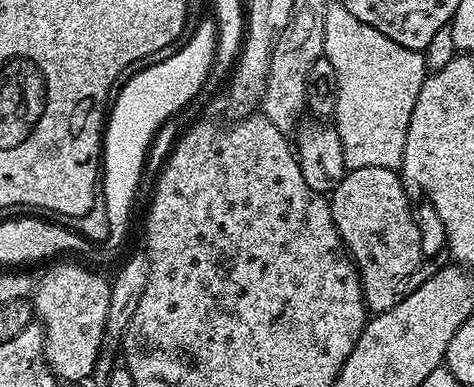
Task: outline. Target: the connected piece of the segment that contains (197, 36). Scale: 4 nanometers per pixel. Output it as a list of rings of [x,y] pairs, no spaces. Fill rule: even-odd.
[[[215,17],[202,19],[200,27],[193,32],[192,39],[181,50],[175,50],[164,56],[169,58],[161,57],[156,60],[161,62],[153,61],[148,64],[153,66],[145,65],[140,68],[145,70],[137,69],[137,74],[119,87],[120,95],[118,90],[111,103],[104,132],[104,139],[108,141],[107,179],[104,182],[107,187],[108,208],[134,208],[137,205],[136,189],[144,174],[144,153],[147,152],[152,137],[161,132],[164,114],[172,114],[172,110],[176,110],[176,106],[180,106],[180,102],[184,102],[188,94],[196,94],[196,86],[200,86],[204,70],[212,70],[212,62],[216,59]]]

